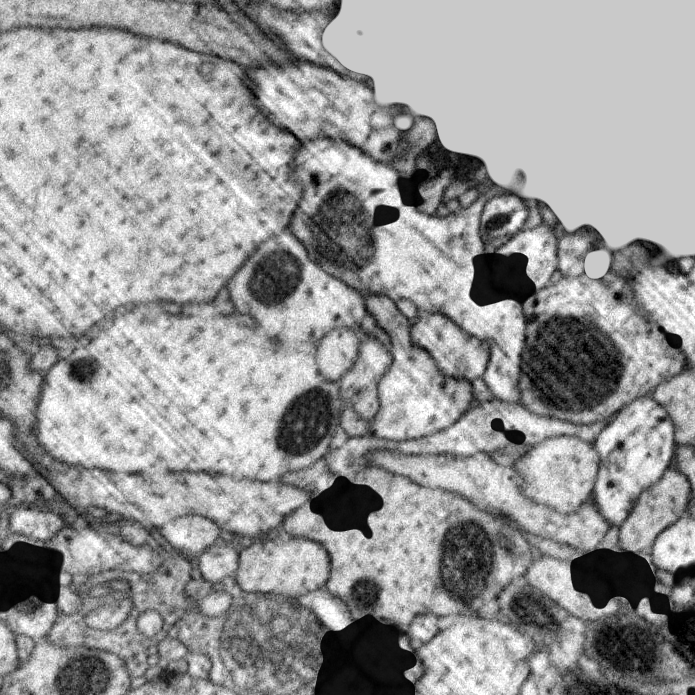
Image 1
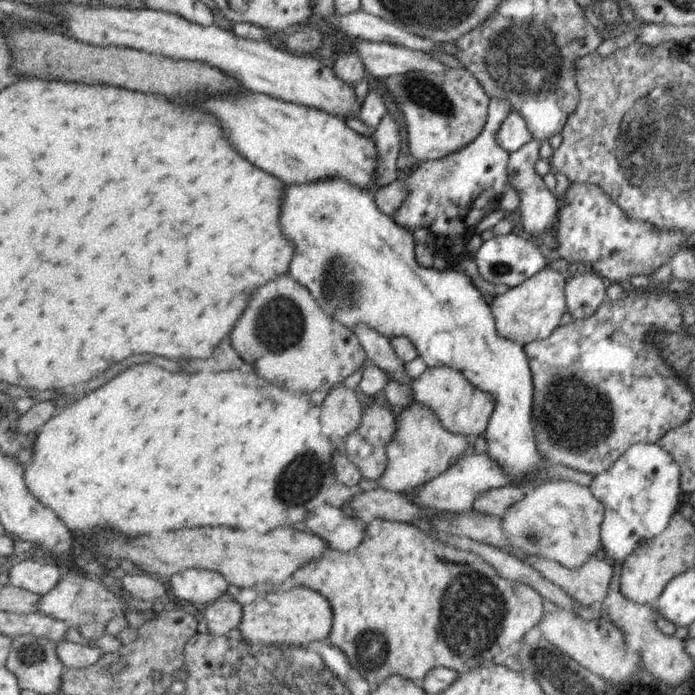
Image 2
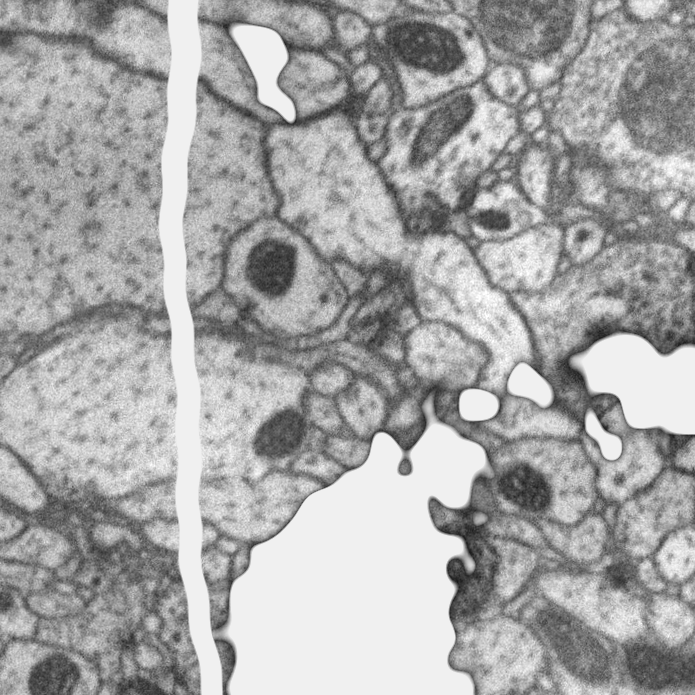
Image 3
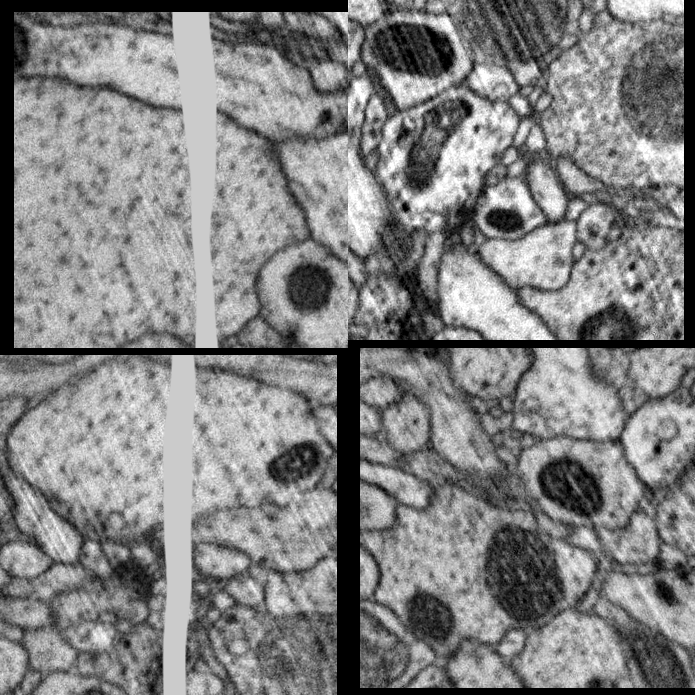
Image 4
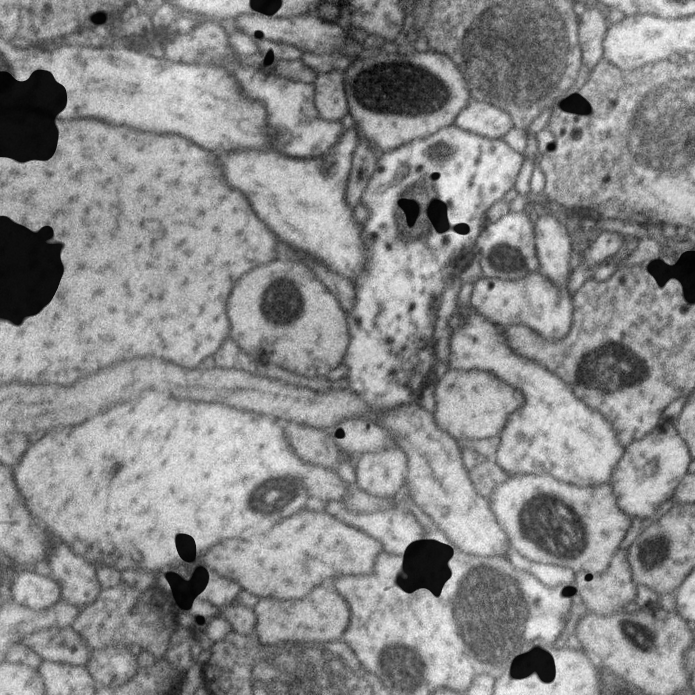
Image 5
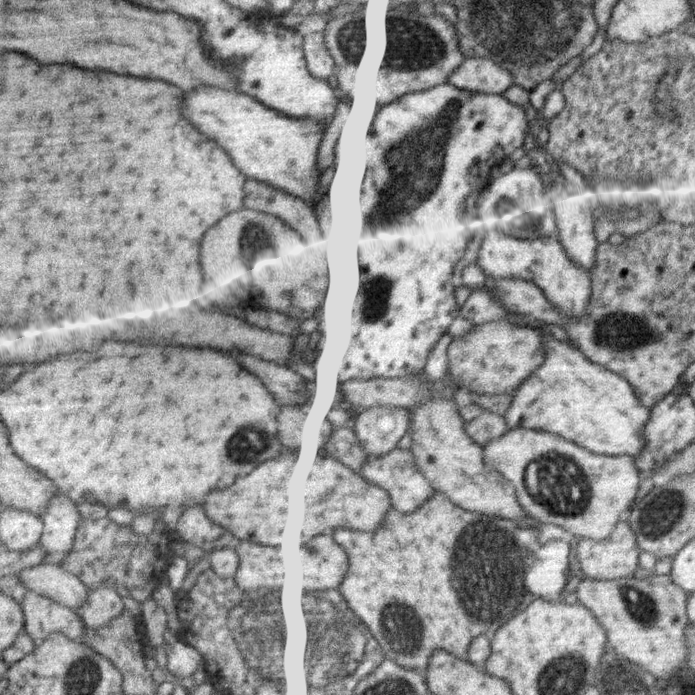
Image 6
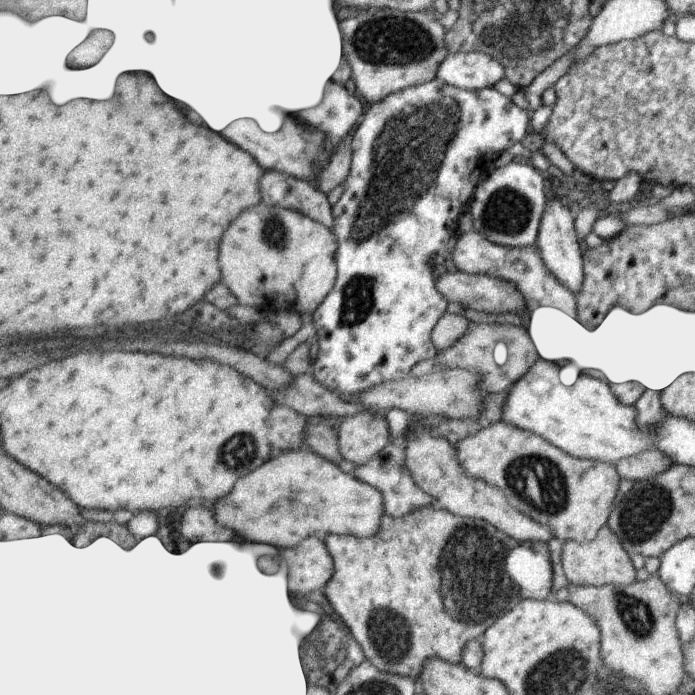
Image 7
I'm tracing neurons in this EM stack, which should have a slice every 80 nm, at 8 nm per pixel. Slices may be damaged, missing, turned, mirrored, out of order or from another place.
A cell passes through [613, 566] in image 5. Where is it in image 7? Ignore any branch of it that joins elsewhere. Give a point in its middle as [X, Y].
[603, 562]

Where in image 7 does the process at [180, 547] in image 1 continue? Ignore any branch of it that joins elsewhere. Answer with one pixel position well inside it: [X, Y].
[198, 525]

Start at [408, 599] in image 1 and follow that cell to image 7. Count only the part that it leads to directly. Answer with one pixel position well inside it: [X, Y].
[429, 583]

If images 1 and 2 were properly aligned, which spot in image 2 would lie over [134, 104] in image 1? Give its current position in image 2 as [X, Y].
[135, 156]

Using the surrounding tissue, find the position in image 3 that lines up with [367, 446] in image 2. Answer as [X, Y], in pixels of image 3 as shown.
[357, 396]

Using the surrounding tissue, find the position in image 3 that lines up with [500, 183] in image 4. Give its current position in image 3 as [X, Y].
[495, 182]

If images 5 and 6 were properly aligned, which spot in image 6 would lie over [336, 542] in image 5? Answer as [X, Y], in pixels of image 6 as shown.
[334, 491]

